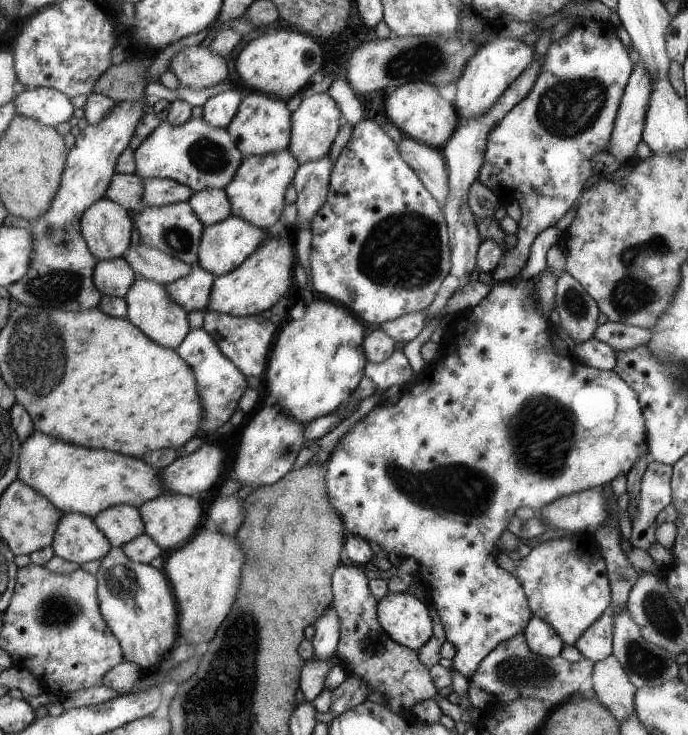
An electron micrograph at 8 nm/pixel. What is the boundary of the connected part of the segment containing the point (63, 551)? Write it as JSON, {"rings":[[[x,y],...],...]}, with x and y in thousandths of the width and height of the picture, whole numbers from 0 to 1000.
{"rings":[[[92,698],[74,746],[80,756],[115,769],[131,762],[147,762],[163,747],[163,740],[134,703]]]}

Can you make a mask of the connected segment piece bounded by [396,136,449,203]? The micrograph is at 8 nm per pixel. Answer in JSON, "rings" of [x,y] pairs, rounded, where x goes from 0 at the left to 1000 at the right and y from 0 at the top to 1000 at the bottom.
{"rings":[[[587,185],[576,197],[583,215],[605,234],[624,264],[635,269],[635,275],[644,276],[653,267],[653,254],[645,214],[640,203]]]}

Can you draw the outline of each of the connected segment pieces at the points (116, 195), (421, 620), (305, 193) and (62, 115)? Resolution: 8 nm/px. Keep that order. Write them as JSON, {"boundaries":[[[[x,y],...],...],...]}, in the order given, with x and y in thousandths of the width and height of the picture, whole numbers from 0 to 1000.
{"boundaries":[[[[169,235],[163,241],[153,268],[180,282],[183,287],[193,288],[202,280],[205,261],[208,261],[208,250],[196,235]]],[[[563,805],[548,819],[548,844],[554,854],[573,875],[596,882],[597,887],[612,883],[628,865],[628,841],[621,822],[594,805]]],[[[475,210],[455,220],[435,223],[423,248],[430,259],[427,278],[432,284],[426,314],[438,307],[449,307],[452,297],[471,276],[475,259],[478,259],[477,245],[481,226],[484,220]]],[[[54,118],[42,122],[29,121],[19,132],[25,156],[51,163],[65,171],[81,171],[94,166],[106,147],[97,129],[74,118]]]]}

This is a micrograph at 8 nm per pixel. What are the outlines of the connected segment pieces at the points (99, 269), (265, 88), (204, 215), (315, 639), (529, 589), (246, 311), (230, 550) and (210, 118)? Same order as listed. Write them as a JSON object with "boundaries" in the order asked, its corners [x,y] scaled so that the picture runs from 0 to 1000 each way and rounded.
{"boundaries":[[[[176,351],[142,354],[134,367],[134,382],[147,401],[180,405],[196,381],[196,369]]],[[[401,34],[376,46],[374,52],[362,54],[340,80],[342,97],[353,109],[353,114],[366,122],[417,136],[449,112],[449,103],[458,95],[464,97],[467,87],[469,87],[467,65],[455,50]]],[[[324,257],[283,260],[273,276],[298,309],[324,301],[337,291],[337,279]]],[[[483,823],[467,834],[467,838],[456,846],[455,854],[456,863],[451,872],[455,890],[451,898],[480,895],[487,887],[493,868],[493,838]]],[[[859,727],[839,728],[847,733],[849,746],[826,728],[792,735],[772,744],[769,754],[749,766],[746,777],[762,799],[773,835],[791,842],[820,879],[834,879],[844,861],[884,830],[887,822],[885,788],[866,736],[860,740]]],[[[391,317],[385,329],[374,335],[343,366],[314,377],[299,422],[353,431],[368,430],[394,419],[423,389],[426,346],[423,335],[406,324]]],[[[318,721],[286,722],[281,732],[260,748],[251,748],[238,762],[240,781],[251,797],[262,827],[262,861],[266,875],[307,871],[342,822],[349,800],[349,776],[356,751],[340,728],[321,727]]],[[[342,121],[304,132],[294,144],[292,161],[310,174],[328,174],[347,147],[350,128]]]]}

